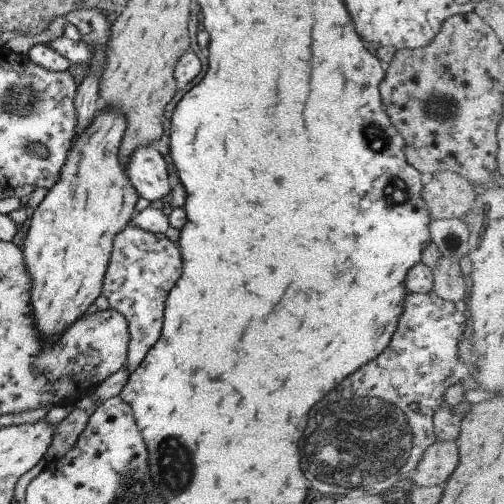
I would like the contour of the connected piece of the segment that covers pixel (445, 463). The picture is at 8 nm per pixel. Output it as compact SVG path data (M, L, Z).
M435 441L422 454L421 460L414 467L411 480L414 486L439 486L451 474L453 466L457 464L457 450L454 441Z

